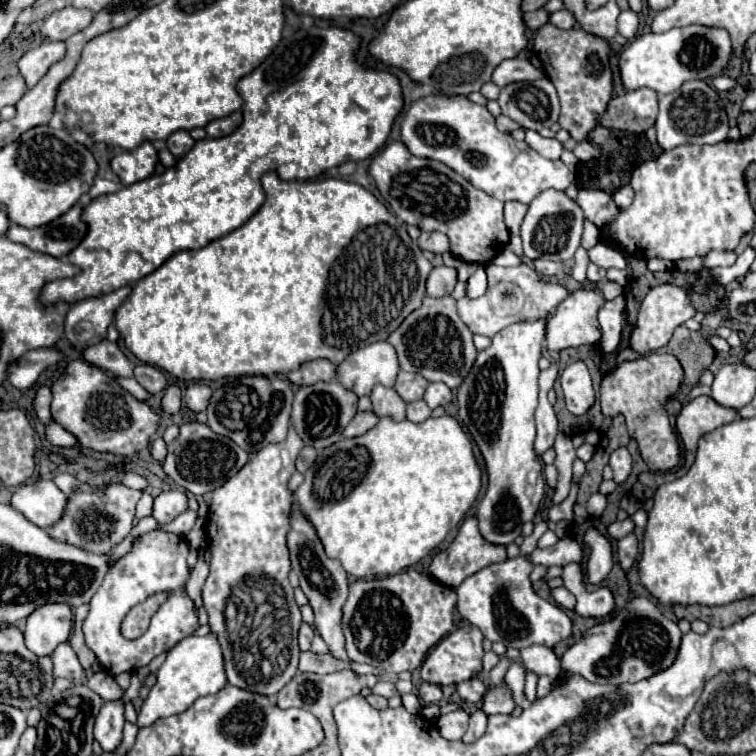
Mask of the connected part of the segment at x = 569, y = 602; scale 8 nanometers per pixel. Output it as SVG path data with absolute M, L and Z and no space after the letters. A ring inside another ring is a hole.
M555 588L555 590L551 590L551 594L553 594L553 598L559 606L563 606L567 610L573 610L575 600L573 600L573 594L567 588Z

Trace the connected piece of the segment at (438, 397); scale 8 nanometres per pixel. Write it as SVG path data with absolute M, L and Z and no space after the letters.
M433 382L429 384L429 388L425 390L425 402L429 404L429 408L437 408L437 406L445 406L453 400L453 392L447 384L443 382Z

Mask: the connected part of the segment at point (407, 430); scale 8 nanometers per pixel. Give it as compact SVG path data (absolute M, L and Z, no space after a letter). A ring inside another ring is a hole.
M447 414L445 416L439 416L439 418L427 418L421 424L415 424L415 422L409 422L409 420L395 422L395 420L389 420L389 418L381 418L377 422L377 426L373 426L367 434L357 436L357 438L339 440L337 444L333 444L331 448L327 448L323 452L323 458L325 458L325 462L321 462L319 468L317 466L311 466L305 472L305 480L299 486L299 490L295 492L295 498L299 502L301 512L305 512L309 516L309 520L313 522L313 526L317 528L317 536L321 538L327 556L341 560L345 572L347 574L353 574L355 578L389 576L389 574L397 574L397 572L401 572L401 570L417 564L421 558L425 558L431 550L435 550L445 540L445 536L449 534L449 530L453 530L455 526L461 524L463 516L473 506L473 502L475 502L475 498L477 498L477 494L481 490L481 468L479 468L479 464L475 460L473 444L469 440L469 436L465 434L465 430L461 428L461 424L453 416L447 416ZM359 450L365 450L369 454L369 458L367 456L361 458L359 456Z

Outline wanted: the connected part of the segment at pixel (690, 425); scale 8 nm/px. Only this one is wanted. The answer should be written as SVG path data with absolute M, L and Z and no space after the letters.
M699 396L683 406L677 416L677 432L685 444L687 452L697 450L697 442L705 432L711 432L723 424L729 424L737 418L733 408L717 404L711 396Z

